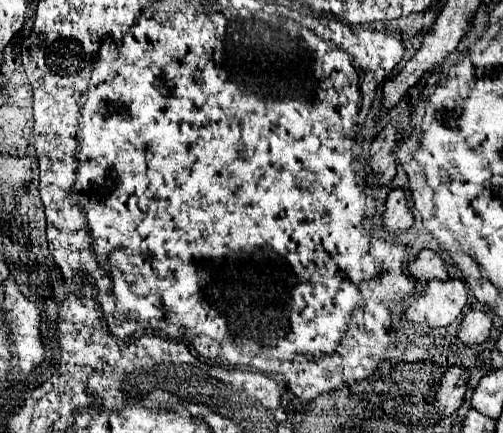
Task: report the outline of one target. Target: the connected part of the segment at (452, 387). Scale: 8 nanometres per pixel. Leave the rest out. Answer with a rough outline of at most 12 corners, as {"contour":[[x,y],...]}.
{"contour":[[450,366],[436,392],[434,406],[452,414],[462,406],[468,368]]}

